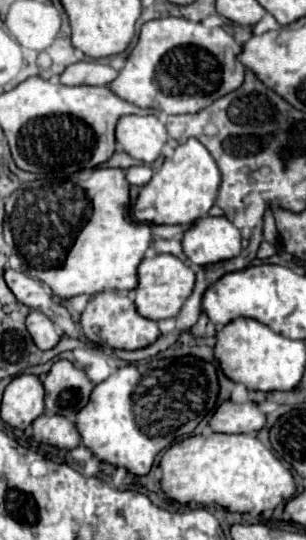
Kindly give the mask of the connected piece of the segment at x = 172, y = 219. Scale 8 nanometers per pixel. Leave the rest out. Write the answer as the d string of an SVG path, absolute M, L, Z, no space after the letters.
M189 138L185 144L175 148L171 158L165 158L159 172L155 172L153 178L141 188L133 204L133 218L137 218L137 222L167 226L193 224L197 218L207 216L209 208L215 204L219 184L221 174L213 156L201 142Z

